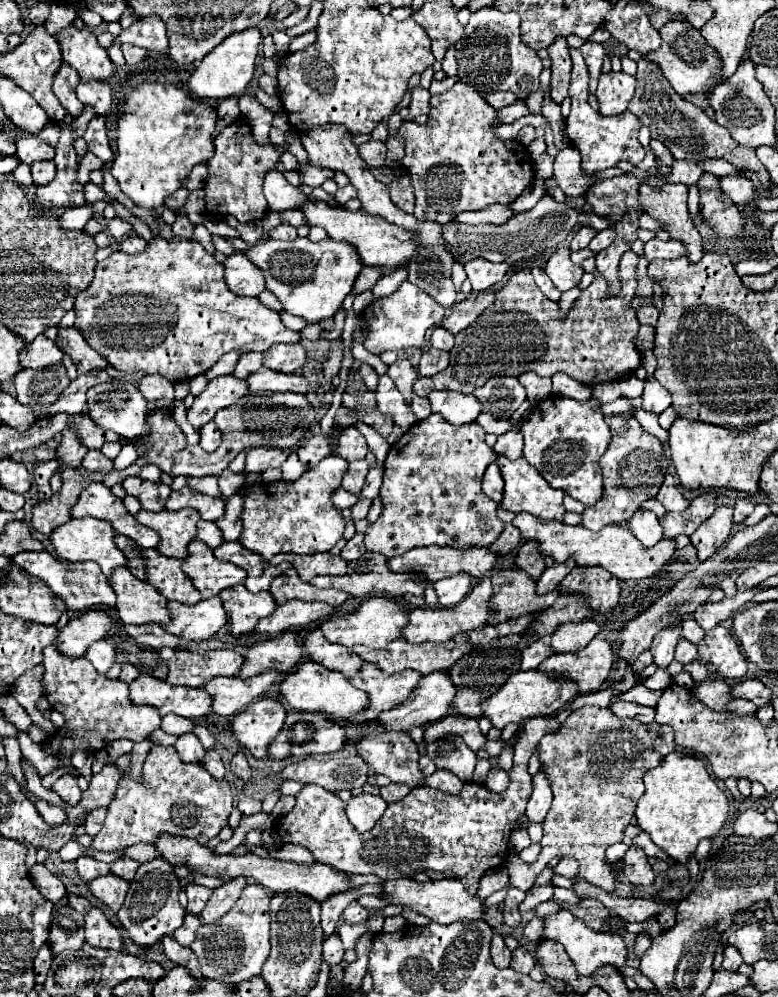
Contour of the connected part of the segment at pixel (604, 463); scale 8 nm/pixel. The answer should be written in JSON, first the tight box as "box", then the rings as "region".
{"box":[581,413,669,531],"region":[[[615,413],[607,415],[605,421],[611,429],[611,443],[599,461],[603,469],[603,497],[595,505],[585,507],[585,511],[581,513],[581,525],[593,531],[599,531],[609,523],[625,523],[627,517],[631,517],[643,501],[655,497],[669,465],[659,439],[649,435],[637,419],[633,419],[631,415]]]}

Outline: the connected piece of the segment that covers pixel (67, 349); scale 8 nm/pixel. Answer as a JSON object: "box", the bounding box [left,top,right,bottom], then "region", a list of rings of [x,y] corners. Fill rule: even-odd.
{"box":[55,327,107,373],"region":[[[59,327],[55,343],[63,353],[67,353],[71,357],[71,361],[77,365],[79,373],[89,373],[93,369],[107,367],[107,359],[101,357],[99,353],[95,353],[95,349],[91,349],[87,345],[83,335],[79,335],[79,331],[75,327]]]}

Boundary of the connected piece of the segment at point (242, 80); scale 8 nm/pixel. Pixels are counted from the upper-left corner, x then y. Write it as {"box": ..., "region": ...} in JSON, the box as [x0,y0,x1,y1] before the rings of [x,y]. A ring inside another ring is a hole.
{"box":[189,27,261,101],"region":[[[255,27],[229,35],[219,47],[215,47],[209,55],[205,55],[201,65],[189,77],[191,95],[197,99],[215,99],[215,101],[221,101],[227,97],[241,97],[245,93],[247,83],[253,79],[259,43],[261,43],[261,31]]]}

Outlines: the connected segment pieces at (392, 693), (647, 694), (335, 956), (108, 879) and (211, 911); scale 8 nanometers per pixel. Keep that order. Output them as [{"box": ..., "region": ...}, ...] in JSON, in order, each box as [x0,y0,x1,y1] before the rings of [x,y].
[{"box":[347,663,421,723],"region":[[[363,663],[361,671],[355,677],[351,677],[351,683],[357,689],[367,691],[371,701],[369,701],[367,713],[351,717],[347,721],[363,723],[363,721],[375,719],[379,713],[383,713],[387,709],[393,709],[395,705],[401,705],[419,681],[421,681],[421,673],[415,673],[413,669],[405,669],[405,671],[387,675],[377,665]]]},{"box":[621,683,661,707],"region":[[[637,683],[633,689],[625,691],[621,699],[623,701],[633,701],[633,703],[639,703],[639,705],[647,705],[647,707],[655,707],[659,695],[661,695],[661,691],[651,691],[643,683]]]},{"box":[323,933,345,965],"region":[[[337,933],[325,937],[325,941],[323,941],[323,959],[325,959],[329,965],[341,963],[343,953],[345,953],[345,949],[343,949],[341,937],[339,937]]]},{"box":[89,873,129,913],"region":[[[107,873],[103,877],[95,877],[93,881],[89,881],[89,889],[97,899],[107,903],[117,913],[125,901],[129,883],[121,877],[115,877],[113,873]]]},{"box":[201,877,247,923],"region":[[[235,877],[235,879],[229,879],[227,883],[215,887],[211,899],[207,901],[205,909],[201,911],[201,919],[205,923],[215,923],[219,917],[223,917],[233,907],[233,903],[237,901],[237,897],[241,895],[241,889],[245,885],[247,885],[245,877]]]}]

